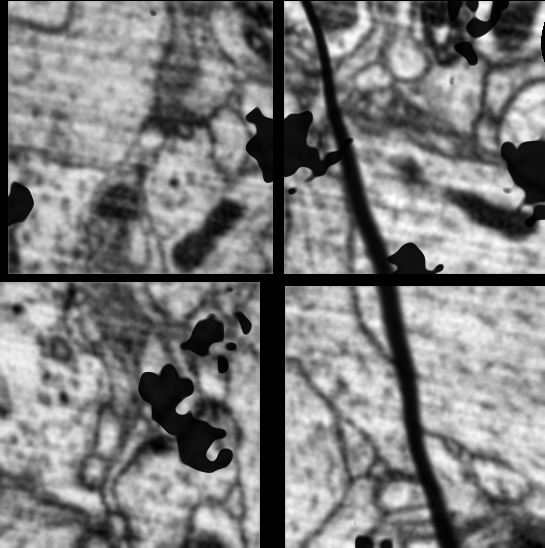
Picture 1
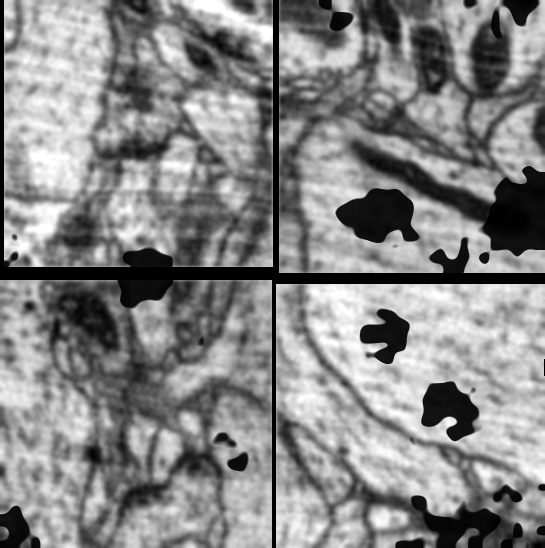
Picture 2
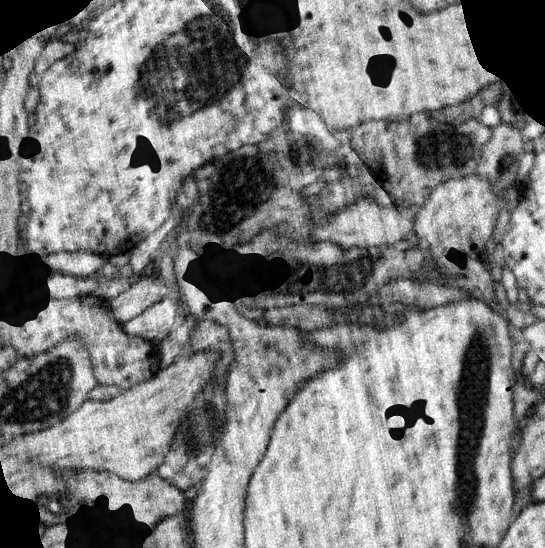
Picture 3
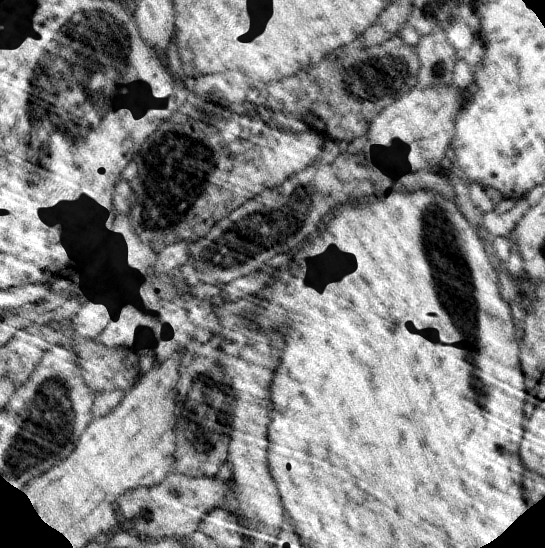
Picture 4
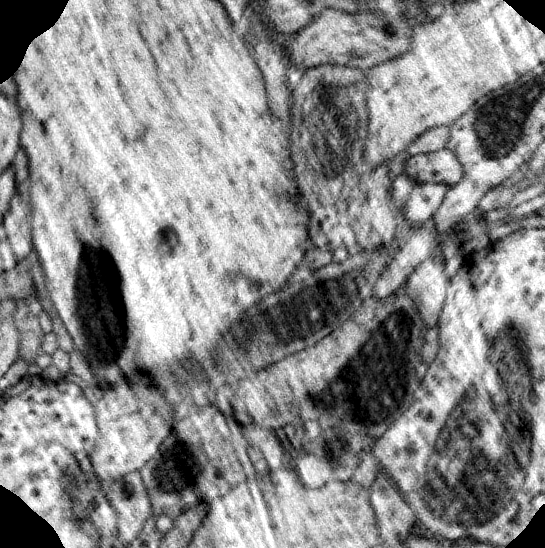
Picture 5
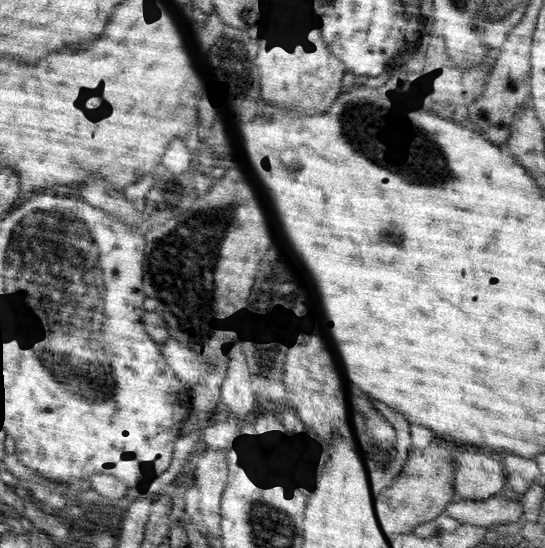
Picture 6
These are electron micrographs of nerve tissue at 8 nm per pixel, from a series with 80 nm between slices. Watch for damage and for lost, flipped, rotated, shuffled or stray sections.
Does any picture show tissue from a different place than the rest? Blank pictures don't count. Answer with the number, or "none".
none

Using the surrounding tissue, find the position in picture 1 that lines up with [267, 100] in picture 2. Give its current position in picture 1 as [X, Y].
[304, 79]

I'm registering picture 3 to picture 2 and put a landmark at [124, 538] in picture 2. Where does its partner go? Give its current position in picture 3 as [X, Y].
[65, 305]

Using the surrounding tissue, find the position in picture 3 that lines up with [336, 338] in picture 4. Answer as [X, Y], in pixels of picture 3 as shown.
[340, 396]

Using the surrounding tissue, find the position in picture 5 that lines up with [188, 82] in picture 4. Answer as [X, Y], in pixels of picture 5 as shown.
[356, 473]

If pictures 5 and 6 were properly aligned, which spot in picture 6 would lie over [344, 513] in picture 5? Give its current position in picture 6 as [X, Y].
[128, 155]

